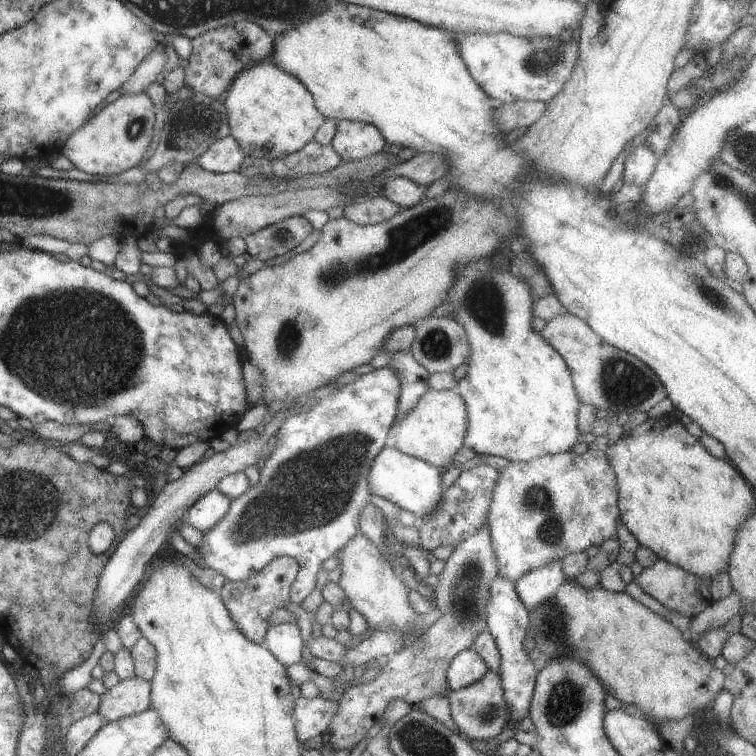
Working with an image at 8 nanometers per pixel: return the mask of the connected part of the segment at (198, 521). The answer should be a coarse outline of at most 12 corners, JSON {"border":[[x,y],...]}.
{"border":[[210,488],[191,503],[185,520],[200,532],[222,517],[229,497]]}

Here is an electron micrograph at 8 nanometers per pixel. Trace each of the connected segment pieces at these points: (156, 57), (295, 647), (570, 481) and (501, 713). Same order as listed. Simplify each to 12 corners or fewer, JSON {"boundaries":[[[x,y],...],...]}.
{"boundaries":[[[165,45],[153,49],[125,79],[105,98],[144,92],[159,81],[165,64]],[[293,622],[270,625],[261,644],[285,668],[303,644]],[[604,452],[498,472],[485,522],[514,583],[616,534]],[[498,672],[446,694],[469,740],[499,738],[508,710]]]}

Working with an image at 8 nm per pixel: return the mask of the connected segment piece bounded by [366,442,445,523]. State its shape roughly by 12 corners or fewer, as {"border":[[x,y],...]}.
{"border":[[386,442],[368,468],[371,494],[419,523],[442,495],[444,470]]}

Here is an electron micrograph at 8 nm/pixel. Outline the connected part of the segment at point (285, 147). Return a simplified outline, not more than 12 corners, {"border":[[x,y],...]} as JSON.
{"border":[[272,58],[221,99],[244,155],[303,148],[325,120]]}

